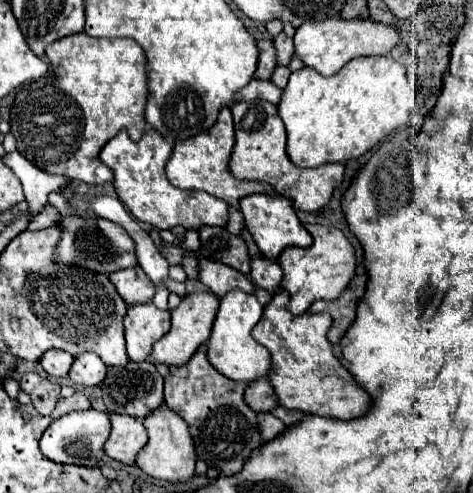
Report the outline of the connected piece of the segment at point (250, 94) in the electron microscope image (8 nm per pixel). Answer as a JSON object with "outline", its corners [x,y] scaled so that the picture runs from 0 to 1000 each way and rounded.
{"outline":[[[535,158],[518,183],[505,187],[505,203],[564,203],[573,211],[586,211],[594,203],[598,183],[586,178],[573,162],[543,162]]]}

